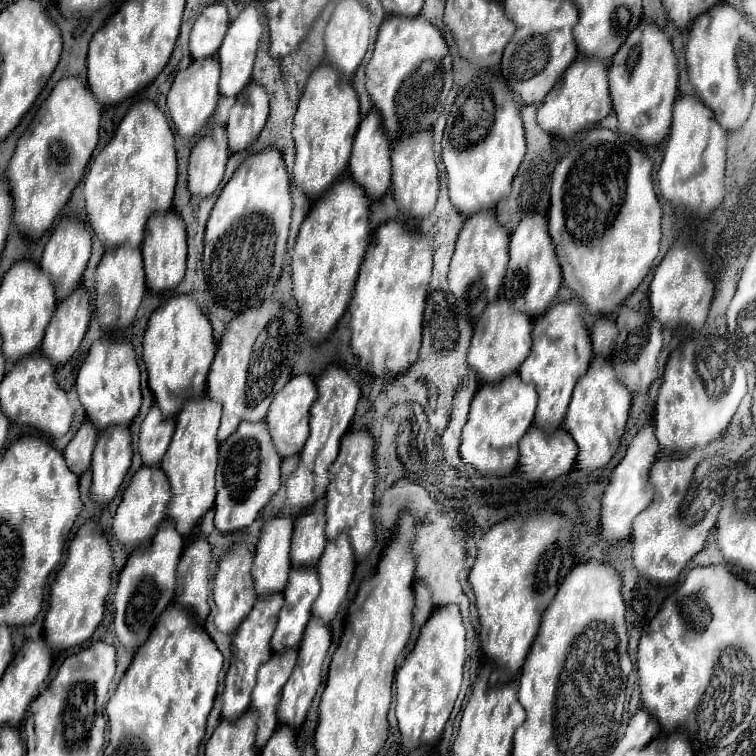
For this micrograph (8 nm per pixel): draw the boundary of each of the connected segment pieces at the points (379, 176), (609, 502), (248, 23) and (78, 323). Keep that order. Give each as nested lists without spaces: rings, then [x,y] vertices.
[[[370,112],[360,124],[350,156],[350,172],[370,200],[380,200],[390,188],[390,142],[376,112]]]
[[[646,424],[630,442],[622,462],[614,468],[610,476],[610,484],[606,486],[606,492],[602,496],[600,512],[600,534],[608,544],[628,540],[632,532],[632,520],[652,502],[654,494],[652,494],[652,486],[648,484],[648,472],[656,462],[656,452],[658,452],[658,442],[654,436],[654,426]]]
[[[246,6],[240,16],[230,24],[228,34],[218,50],[218,58],[220,58],[220,66],[222,66],[222,76],[220,76],[220,94],[224,96],[236,96],[244,90],[244,86],[248,86],[248,82],[252,80],[252,64],[256,58],[256,48],[262,36],[262,24],[260,24],[260,16],[258,10],[254,6]]]
[[[78,286],[64,302],[58,304],[46,336],[42,352],[56,366],[64,366],[78,350],[90,324],[90,298],[84,286]]]

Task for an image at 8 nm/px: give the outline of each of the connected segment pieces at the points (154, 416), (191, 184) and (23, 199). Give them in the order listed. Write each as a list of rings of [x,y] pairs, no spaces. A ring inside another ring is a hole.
[[[154,404],[140,426],[138,450],[140,450],[144,464],[148,464],[148,466],[160,464],[164,452],[168,450],[172,434],[174,434],[174,420],[164,418],[160,408]]]
[[[222,126],[212,128],[204,138],[196,142],[188,164],[188,188],[194,196],[210,196],[224,178],[224,168],[230,158],[226,130]]]
[[[62,78],[40,106],[36,118],[16,144],[8,164],[8,184],[14,200],[14,224],[32,240],[40,240],[66,206],[72,190],[84,176],[98,144],[102,106],[78,78]]]

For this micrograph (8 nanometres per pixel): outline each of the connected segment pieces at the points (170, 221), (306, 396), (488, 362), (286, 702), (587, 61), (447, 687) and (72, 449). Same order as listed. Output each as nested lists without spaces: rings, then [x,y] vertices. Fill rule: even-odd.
[[[170,210],[166,214],[154,214],[146,226],[146,238],[142,246],[144,270],[146,270],[146,286],[152,292],[174,290],[186,272],[186,228],[182,218]]]
[[[308,374],[292,376],[288,380],[288,386],[284,386],[284,390],[280,390],[280,394],[276,394],[276,398],[272,400],[272,406],[266,414],[266,424],[270,430],[272,442],[282,458],[294,456],[302,450],[302,446],[308,438],[308,432],[310,432],[308,418],[310,418],[310,406],[314,404],[314,400],[316,400],[316,382]]]
[[[498,300],[488,306],[488,310],[478,318],[474,326],[472,346],[468,352],[468,364],[482,382],[496,384],[504,376],[514,374],[524,358],[528,356],[528,350],[532,346],[532,320],[524,312],[516,312],[506,300]]]
[[[310,618],[308,626],[306,626],[306,632],[304,632],[304,638],[302,638],[302,644],[300,644],[300,650],[298,650],[298,662],[296,662],[296,668],[292,672],[292,678],[286,682],[284,690],[282,690],[282,700],[280,700],[280,706],[278,706],[278,718],[280,718],[280,724],[286,724],[290,728],[300,728],[306,720],[306,712],[316,696],[316,690],[320,686],[320,674],[322,674],[322,662],[324,662],[324,656],[328,652],[328,646],[330,646],[330,630],[328,626],[322,626],[322,622],[318,618]]]
[[[576,58],[574,64],[564,72],[562,80],[548,92],[544,104],[538,108],[538,126],[560,138],[572,138],[574,134],[602,122],[612,112],[608,92],[608,64],[596,62],[596,58]]]
[[[456,606],[436,608],[428,618],[428,622],[422,626],[422,632],[412,652],[406,656],[402,668],[396,672],[396,686],[398,686],[396,716],[402,732],[402,746],[406,746],[406,750],[438,740],[442,736],[462,686],[464,652],[466,652],[464,634],[466,630],[462,624],[460,610]]]
[[[86,420],[64,450],[64,458],[68,462],[68,468],[74,474],[82,476],[90,468],[96,440],[98,440],[98,430],[96,430],[96,426],[92,426],[92,422]]]

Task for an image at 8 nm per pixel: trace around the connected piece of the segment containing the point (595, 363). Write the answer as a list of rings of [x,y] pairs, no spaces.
[[[594,358],[590,362],[588,374],[584,374],[584,378],[580,378],[580,384],[576,384],[572,402],[568,406],[568,414],[564,418],[564,430],[572,434],[580,450],[576,458],[578,468],[596,470],[612,460],[612,456],[620,448],[620,438],[628,422],[630,402],[632,402],[632,394],[618,380],[614,366],[610,362],[600,362],[600,358]]]

